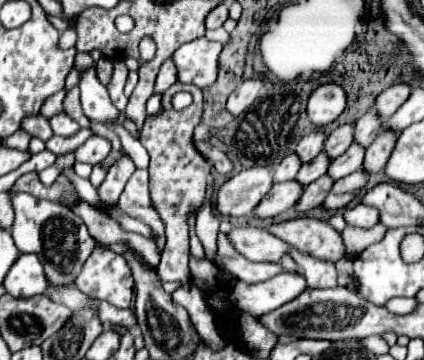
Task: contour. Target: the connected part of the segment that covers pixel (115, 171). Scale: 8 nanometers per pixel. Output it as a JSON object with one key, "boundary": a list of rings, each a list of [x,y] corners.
{"boundary":[[[122,156],[116,160],[116,164],[110,168],[110,172],[106,174],[106,180],[102,182],[102,186],[98,188],[98,194],[100,198],[110,204],[110,206],[116,206],[128,178],[132,176],[132,172],[136,170],[136,166],[132,164],[132,160],[128,156]]]}

